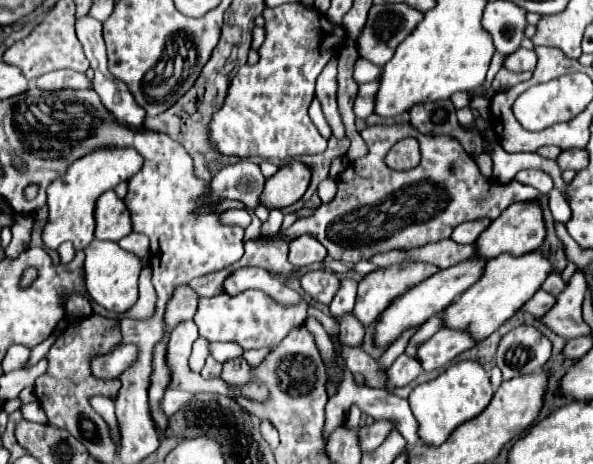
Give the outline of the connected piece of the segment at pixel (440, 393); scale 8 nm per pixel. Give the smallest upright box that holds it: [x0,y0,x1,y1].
[409,360,493,444]

